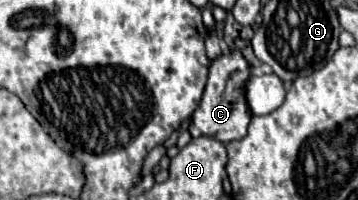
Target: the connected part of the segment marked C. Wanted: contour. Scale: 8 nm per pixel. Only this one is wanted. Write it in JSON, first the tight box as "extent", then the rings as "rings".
{"extent":[190,51,250,143],"rings":[[[232,51],[228,55],[220,55],[218,59],[214,59],[210,63],[210,73],[208,73],[208,83],[206,83],[206,91],[202,95],[202,103],[200,107],[192,113],[192,125],[190,125],[190,133],[192,137],[214,137],[220,143],[230,143],[234,139],[242,139],[246,135],[248,123],[250,123],[250,111],[246,105],[246,97],[244,97],[244,85],[250,77],[250,65],[246,63],[246,59]]]}

